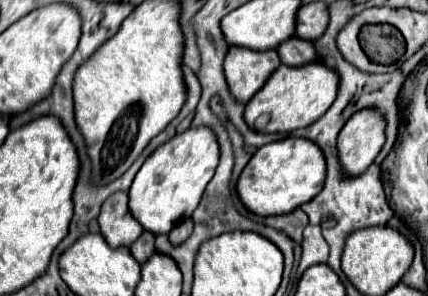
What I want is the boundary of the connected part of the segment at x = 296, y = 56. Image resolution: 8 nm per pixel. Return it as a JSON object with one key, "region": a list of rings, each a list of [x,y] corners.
{"region":[[[292,37],[288,41],[284,41],[282,45],[278,45],[278,53],[280,53],[280,59],[284,65],[290,65],[290,67],[298,67],[298,65],[306,65],[310,61],[316,61],[316,47],[312,41],[306,41],[306,39],[298,39],[298,37]]]}

